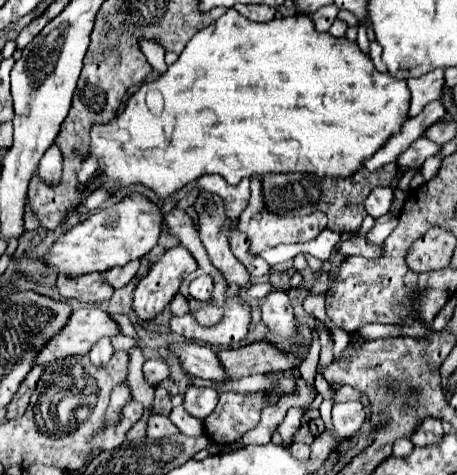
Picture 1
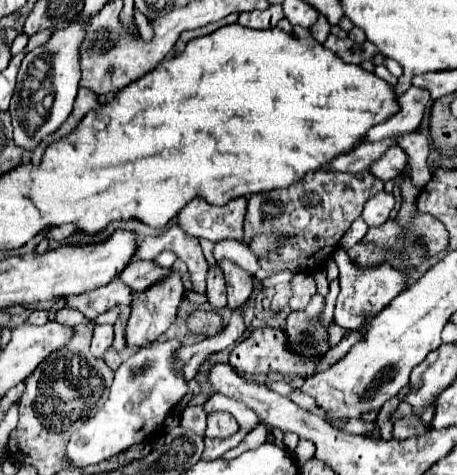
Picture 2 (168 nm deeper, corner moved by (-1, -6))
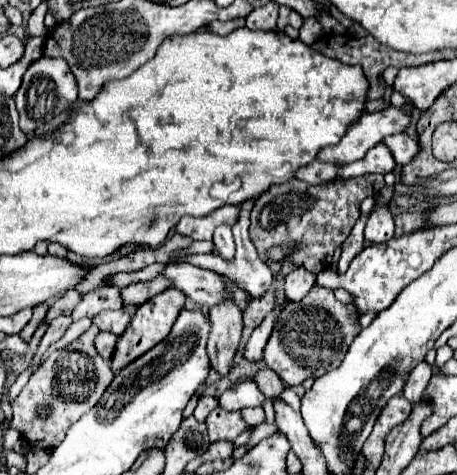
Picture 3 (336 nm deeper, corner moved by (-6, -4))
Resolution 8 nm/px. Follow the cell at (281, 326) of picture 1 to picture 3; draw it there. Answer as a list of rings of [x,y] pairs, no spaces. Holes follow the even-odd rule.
[[[297,266],[284,279],[285,297],[288,301],[299,302],[316,283],[316,275],[302,266]]]

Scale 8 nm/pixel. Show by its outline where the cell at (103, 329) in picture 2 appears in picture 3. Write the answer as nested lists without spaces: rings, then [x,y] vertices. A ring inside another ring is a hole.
[[[104,310],[104,312],[96,314],[96,316],[92,318],[92,322],[94,322],[100,330],[106,330],[106,332],[112,332],[112,334],[120,336],[120,334],[126,330],[130,318],[132,318],[132,316],[130,316],[130,312],[126,312],[126,310]]]

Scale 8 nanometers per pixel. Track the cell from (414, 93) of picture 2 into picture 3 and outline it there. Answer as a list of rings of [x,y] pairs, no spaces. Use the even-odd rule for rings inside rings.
[[[406,102],[404,110],[390,106],[382,112],[362,114],[360,120],[348,126],[346,134],[338,144],[322,148],[316,154],[316,160],[328,164],[348,164],[360,160],[374,144],[382,142],[386,136],[404,132],[410,124],[410,112],[412,104]]]

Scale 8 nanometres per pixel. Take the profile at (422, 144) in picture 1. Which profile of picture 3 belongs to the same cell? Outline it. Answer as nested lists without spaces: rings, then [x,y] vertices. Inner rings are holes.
[[[378,144],[370,148],[370,152],[366,152],[362,160],[356,160],[354,164],[344,164],[336,174],[336,180],[348,180],[364,174],[388,174],[394,170],[394,166],[394,158],[390,156],[390,152],[386,152],[386,146]]]

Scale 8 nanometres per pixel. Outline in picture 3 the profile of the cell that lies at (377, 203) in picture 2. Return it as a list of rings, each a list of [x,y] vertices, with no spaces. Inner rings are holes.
[[[388,204],[380,206],[366,224],[366,240],[372,244],[384,244],[394,236],[394,220],[392,214],[386,212]]]

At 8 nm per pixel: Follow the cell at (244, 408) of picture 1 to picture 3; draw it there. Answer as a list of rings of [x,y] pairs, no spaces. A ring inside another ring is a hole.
[[[216,408],[206,418],[206,426],[208,426],[210,442],[218,442],[218,440],[232,442],[248,428],[248,424],[244,422],[240,412],[226,412],[222,408]]]

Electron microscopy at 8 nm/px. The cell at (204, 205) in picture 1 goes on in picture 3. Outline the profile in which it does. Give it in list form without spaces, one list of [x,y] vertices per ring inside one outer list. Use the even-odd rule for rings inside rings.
[[[218,304],[218,308],[210,308],[210,340],[208,340],[208,356],[212,368],[220,376],[228,376],[234,354],[242,336],[242,310],[236,304]]]

